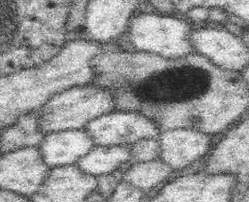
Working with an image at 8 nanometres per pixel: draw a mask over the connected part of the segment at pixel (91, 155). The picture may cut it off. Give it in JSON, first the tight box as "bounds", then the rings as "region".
{"bounds":[69,146,129,176],"region":[[[92,146],[86,153],[79,155],[73,163],[69,164],[85,175],[98,176],[101,173],[112,172],[123,161],[127,160],[127,157],[129,157],[127,146]]]}

